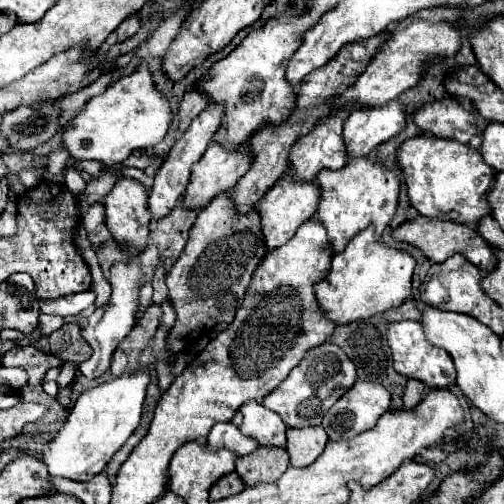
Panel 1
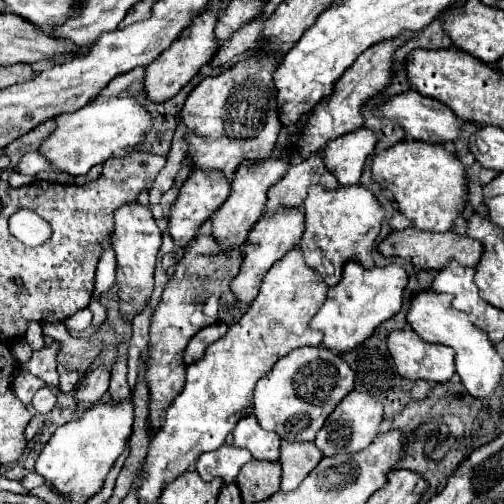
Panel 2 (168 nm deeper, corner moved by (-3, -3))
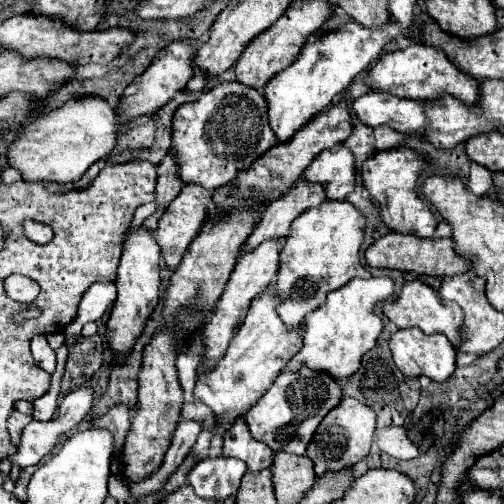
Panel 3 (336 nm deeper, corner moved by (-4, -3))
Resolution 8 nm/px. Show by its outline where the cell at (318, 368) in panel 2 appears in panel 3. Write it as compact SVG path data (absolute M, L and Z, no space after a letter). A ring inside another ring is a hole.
M301 368L299 372L281 372L273 386L259 398L259 402L243 416L249 426L249 432L255 440L267 444L273 452L289 452L289 454L305 454L305 448L329 410L333 410L341 400L339 382L329 374L313 372L309 368Z

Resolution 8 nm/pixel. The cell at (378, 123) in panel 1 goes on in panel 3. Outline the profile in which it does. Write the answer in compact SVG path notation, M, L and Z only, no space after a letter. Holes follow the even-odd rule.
M343 144L335 146L333 150L323 150L309 164L303 176L311 184L321 184L327 200L345 200L355 188L353 154Z

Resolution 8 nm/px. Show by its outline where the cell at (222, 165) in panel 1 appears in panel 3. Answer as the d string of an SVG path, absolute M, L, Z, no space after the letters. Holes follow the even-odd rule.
M187 184L183 186L181 194L169 204L169 208L163 212L159 224L157 224L157 230L153 232L155 236L155 242L159 244L161 248L161 254L163 254L163 260L165 264L175 270L187 250L187 246L193 242L193 238L199 234L201 226L205 224L205 218L207 218L207 210L211 206L211 192L201 188L201 186L195 186L195 184Z

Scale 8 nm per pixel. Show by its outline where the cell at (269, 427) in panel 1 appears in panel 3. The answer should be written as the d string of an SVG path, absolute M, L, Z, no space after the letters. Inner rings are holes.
M237 418L223 434L223 456L243 460L251 472L265 470L273 464L271 448L267 444L259 444L251 436L243 418Z

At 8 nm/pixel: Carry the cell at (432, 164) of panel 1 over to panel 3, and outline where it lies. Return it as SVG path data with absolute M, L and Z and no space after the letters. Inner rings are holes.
M391 148L385 152L375 152L371 158L367 158L361 168L361 178L371 198L379 204L381 220L389 230L431 238L435 230L433 212L415 194L415 184L417 184L417 176L421 174L421 166L425 166L425 160L415 150Z

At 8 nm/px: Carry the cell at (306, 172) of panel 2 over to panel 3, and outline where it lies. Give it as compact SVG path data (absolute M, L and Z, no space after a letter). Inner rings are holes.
M303 178L295 182L295 186L279 200L273 200L267 204L259 224L247 238L247 242L241 246L241 256L245 252L251 252L251 248L257 248L257 244L267 240L281 240L289 236L291 222L311 206L317 206L325 200L325 192L321 184L309 184Z

